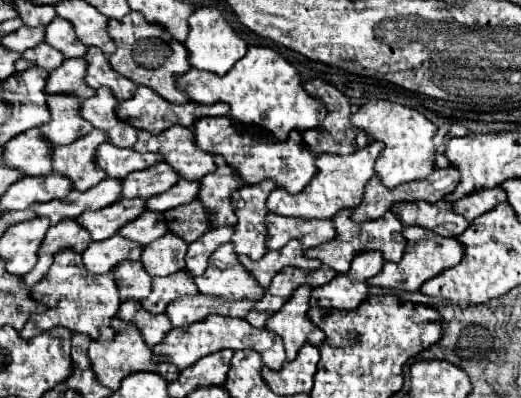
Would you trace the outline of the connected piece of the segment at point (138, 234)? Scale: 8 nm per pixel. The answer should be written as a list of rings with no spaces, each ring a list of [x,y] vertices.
[[[153,211],[141,213],[141,217],[137,217],[135,221],[131,221],[129,225],[119,229],[119,233],[125,239],[131,239],[131,241],[141,243],[141,245],[149,245],[151,241],[163,237],[167,231],[169,229],[165,229],[163,213],[153,213]]]

